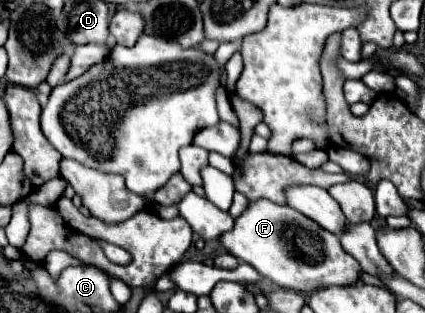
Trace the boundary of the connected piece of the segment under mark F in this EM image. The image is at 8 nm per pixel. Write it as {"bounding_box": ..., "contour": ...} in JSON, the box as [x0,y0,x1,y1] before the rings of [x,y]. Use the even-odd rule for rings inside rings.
{"bounding_box":[219,199,359,291],"contour":[[[257,199],[235,219],[235,227],[219,237],[219,243],[239,261],[253,265],[275,285],[295,291],[313,291],[331,285],[353,285],[359,279],[359,263],[341,245],[339,237],[319,227],[289,205]]]}

